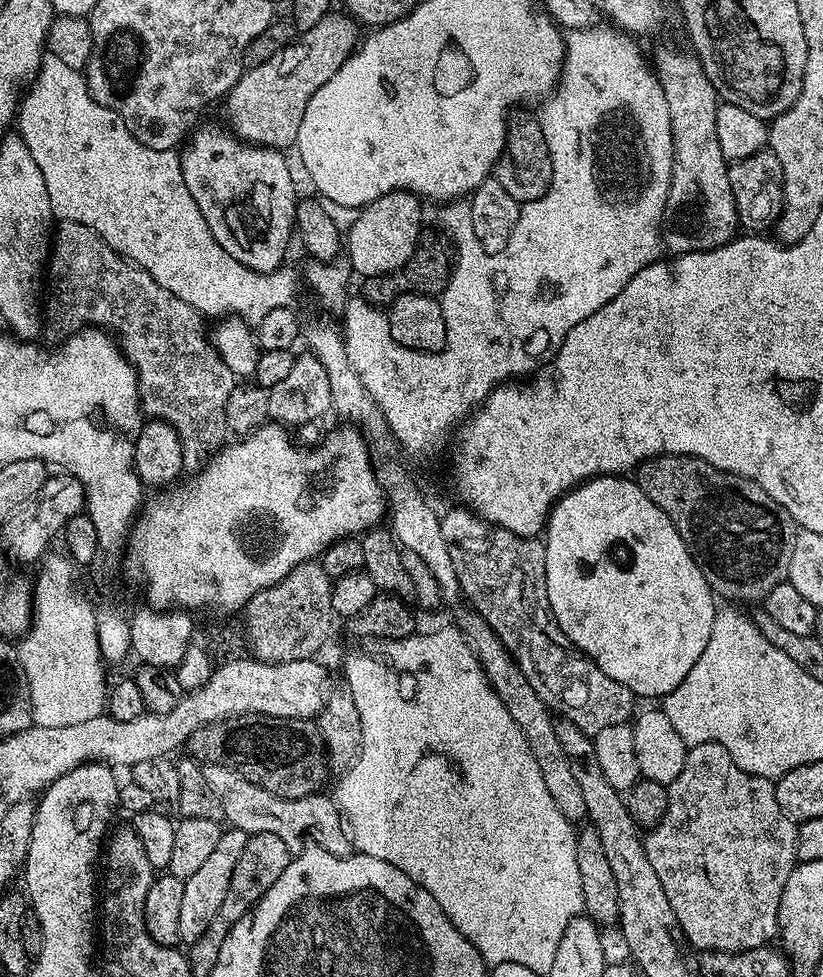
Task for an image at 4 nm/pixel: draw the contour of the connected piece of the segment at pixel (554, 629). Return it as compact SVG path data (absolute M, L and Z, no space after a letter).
M463 506L443 513L440 516L440 525L442 539L446 541L450 558L454 562L454 570L458 574L463 599L472 603L469 604L471 611L477 612L504 643L522 674L526 674L526 682L534 686L534 694L538 694L538 698L542 698L542 702L548 705L553 713L562 714L563 719L574 722L578 730L593 738L606 730L606 726L629 723L637 711L637 697L633 696L626 686L622 686L622 682L606 678L606 674L598 670L596 663L579 648L575 648L570 638L566 638L566 634L562 634L556 619L552 617L546 594L546 550L543 539L519 536L510 530L499 528L497 524L480 519L475 512L469 512Z

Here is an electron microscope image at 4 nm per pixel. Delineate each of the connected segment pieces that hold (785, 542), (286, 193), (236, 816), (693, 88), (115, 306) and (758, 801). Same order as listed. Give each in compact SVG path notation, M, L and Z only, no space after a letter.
M655 456L653 460L644 460L640 463L640 467L635 469L634 479L642 490L642 494L646 494L646 498L650 498L650 502L654 502L654 506L658 506L658 510L662 510L666 514L666 518L670 518L670 522L674 522L678 534L686 542L689 550L692 551L692 557L698 562L706 582L712 587L712 591L717 597L723 598L725 596L728 599L725 601L728 602L736 602L732 600L756 600L756 602L760 602L770 594L770 590L774 590L774 586L787 581L798 526L790 518L789 512L780 503L774 502L774 498L770 498L770 494L766 494L766 490L762 490L762 486L758 486L752 480L747 480L744 476L718 470L693 456Z
M203 126L197 127L191 133L190 139L183 145L182 151L179 153L182 178L186 178L186 190L190 190L190 198L194 198L194 202L198 202L198 210L202 210L202 218L206 218L206 226L210 226L210 234L214 234L218 246L222 246L222 250L226 250L226 254L230 254L230 258L242 262L255 272L267 274L281 267L285 263L284 255L288 252L288 243L291 240L293 243L294 240L298 195L296 196L296 188L292 185L292 172L288 169L284 156L285 153L283 151L275 148L261 148L259 144L247 143L231 131L225 130L223 132L220 128L203 128Z
M204 764L206 782L210 790L218 794L218 802L224 811L223 819L231 827L242 830L246 833L269 832L278 834L282 842L293 854L304 851L306 841L304 836L317 848L325 848L335 856L346 856L350 852L350 836L342 823L342 813L336 806L335 799L324 797L324 794L313 794L303 796L297 800L287 800L281 796L270 794L270 790L262 790L254 782L242 778L234 770L230 770L221 764Z
M660 48L656 52L654 68L670 110L670 126L674 142L674 170L662 225L662 244L669 253L709 252L728 244L737 235L736 203L728 177L729 161L722 154L718 142L718 93L704 67L691 51L679 52L676 48Z
M69 220L63 221L59 227L51 237L46 265L47 296L42 308L46 332L56 342L63 341L85 326L111 333L136 372L136 387L140 390L140 406L145 417L164 420L174 426L184 447L185 469L199 469L209 457L225 447L224 436L229 435L226 398L230 398L238 386L237 376L232 373L230 366L226 366L226 362L222 362L212 345L209 329L204 329L205 317L194 310L194 306L182 302L178 294L170 294L166 286L158 286L158 282L154 282L146 270L114 251L92 228Z
M706 742L688 749L682 774L668 785L668 805L662 822L643 837L646 858L666 890L683 939L701 948L701 953L745 952L762 948L778 932L778 902L782 886L796 868L797 821L778 806L775 783L742 770L720 744Z

